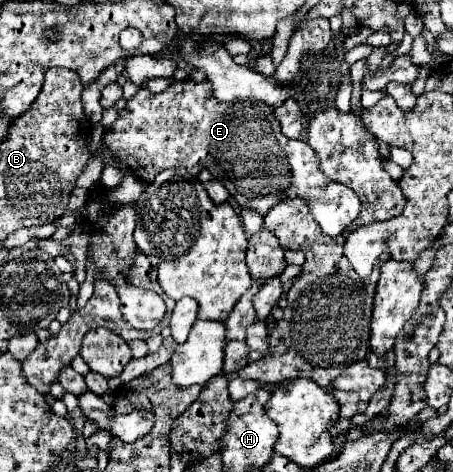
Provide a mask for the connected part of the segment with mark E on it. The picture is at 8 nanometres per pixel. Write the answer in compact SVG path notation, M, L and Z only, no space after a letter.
M174 81L158 95L140 89L108 127L104 143L144 181L154 181L164 169L184 167L194 177L202 169L208 169L240 207L258 211L262 217L282 199L308 197L314 205L322 205L324 201L334 205L336 201L336 237L360 211L356 193L350 187L334 183L320 171L320 161L308 143L282 135L270 105L256 99L222 103L214 97L208 81L184 81L184 85L182 81Z

